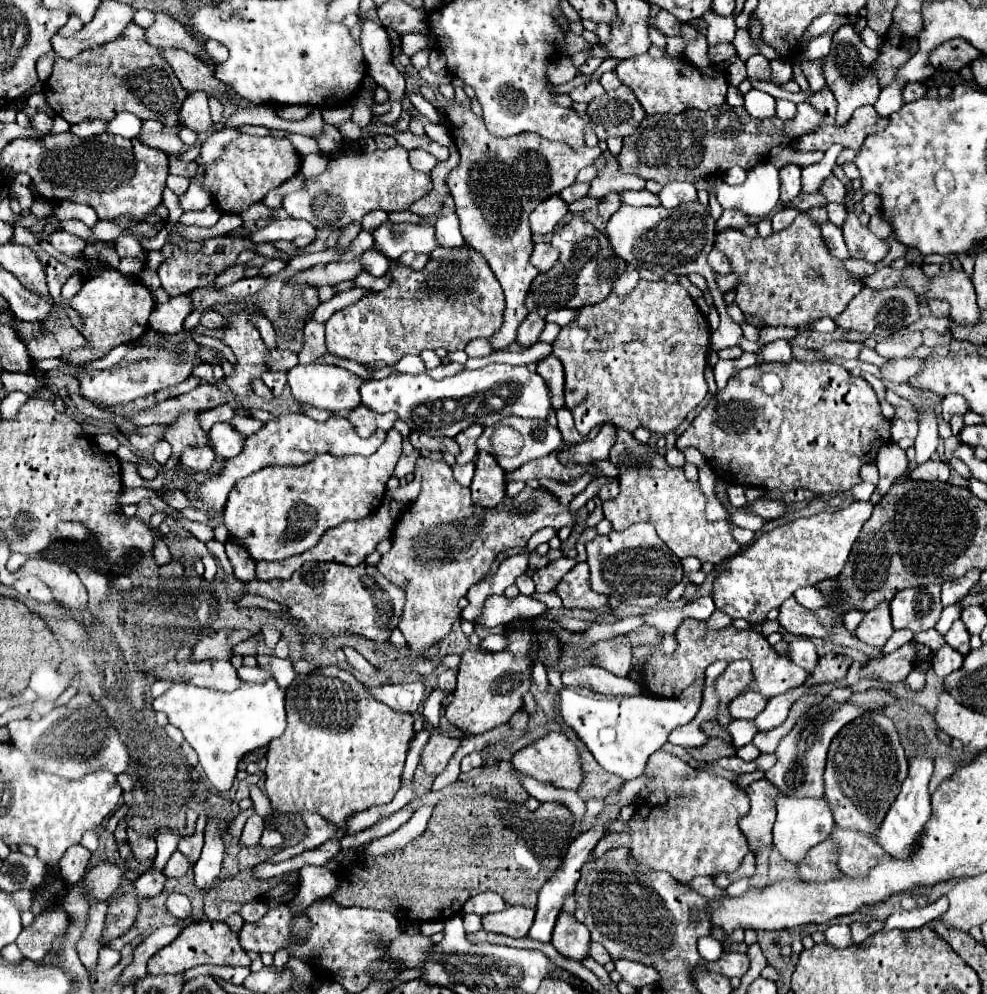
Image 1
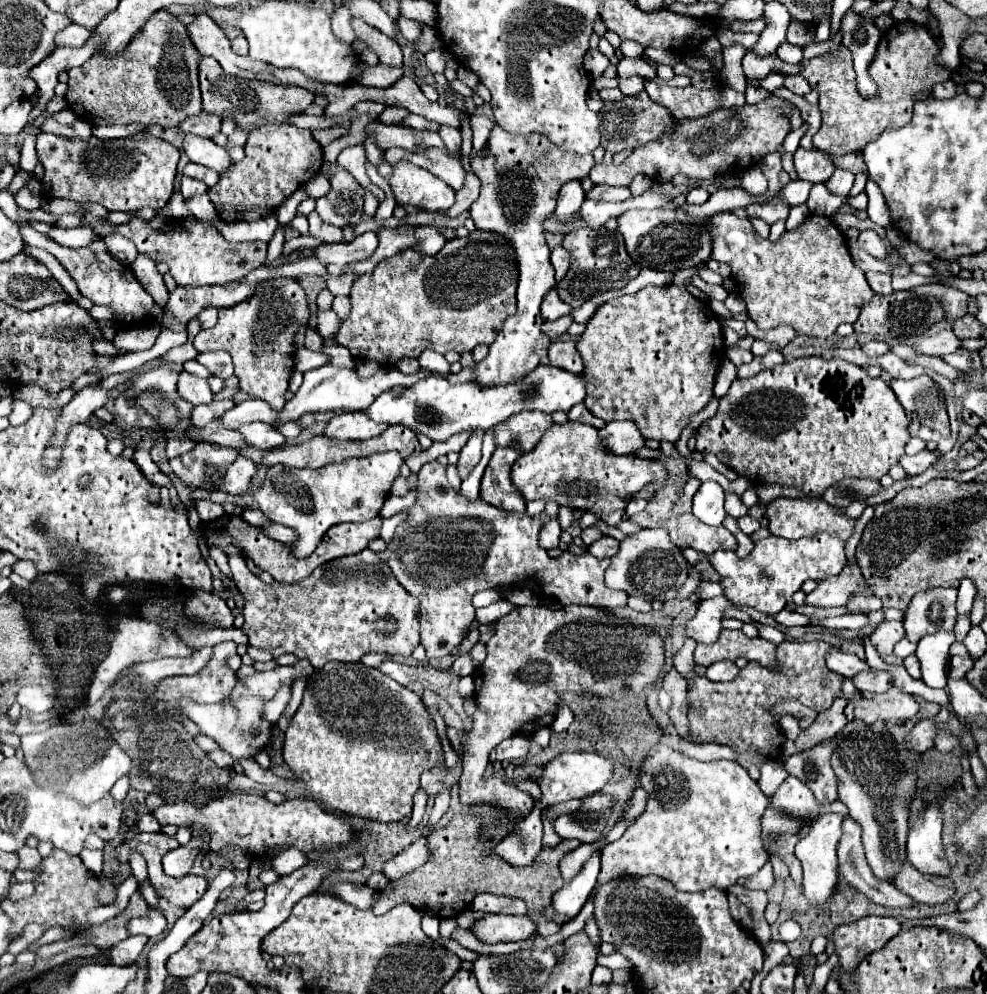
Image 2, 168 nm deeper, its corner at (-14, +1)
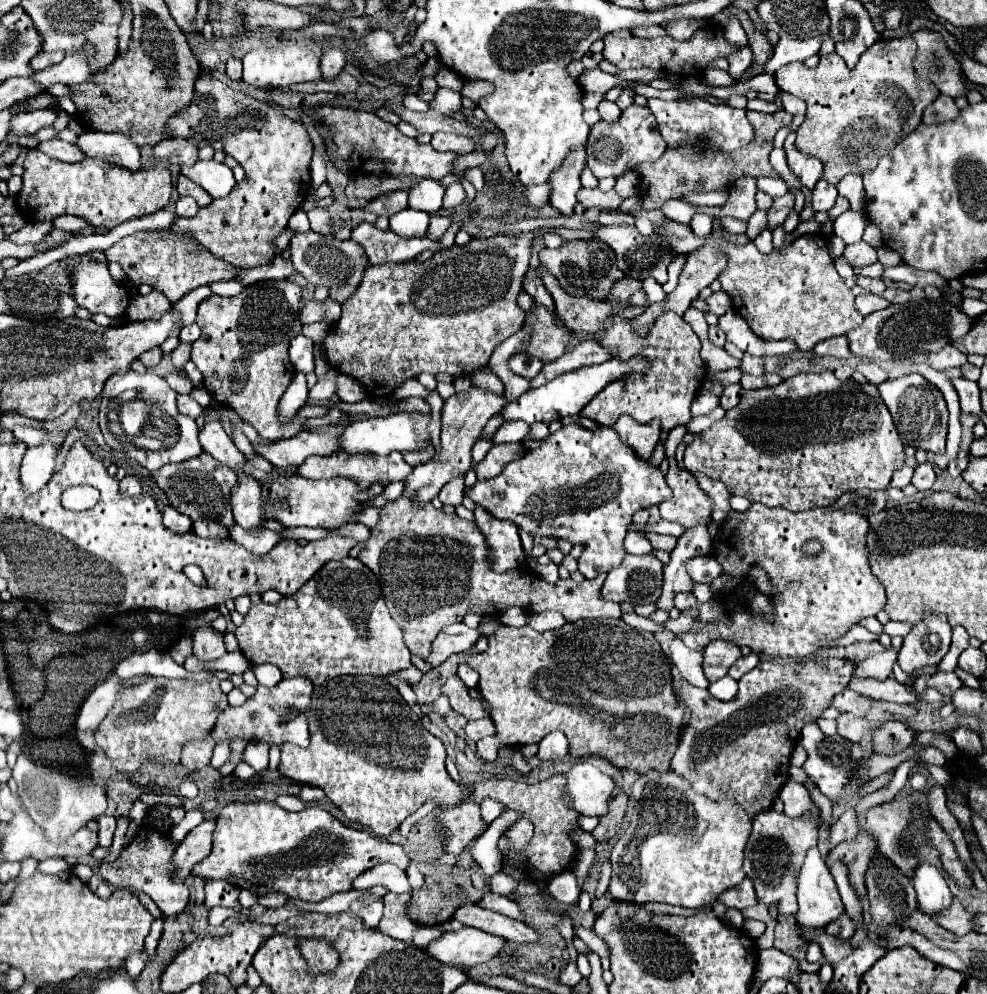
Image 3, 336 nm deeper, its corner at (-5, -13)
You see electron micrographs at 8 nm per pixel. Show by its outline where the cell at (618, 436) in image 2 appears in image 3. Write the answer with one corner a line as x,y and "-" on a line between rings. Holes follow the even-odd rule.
621,416
611,428
619,434
621,442
629,446
641,460
647,460
653,454
661,434
657,420
649,424
637,424
631,416

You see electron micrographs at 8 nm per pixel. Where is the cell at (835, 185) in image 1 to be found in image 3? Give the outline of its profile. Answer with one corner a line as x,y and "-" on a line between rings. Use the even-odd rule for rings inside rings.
819,180
817,188
813,188
813,208
815,212
821,210
831,210
837,200
837,188
831,186
827,180

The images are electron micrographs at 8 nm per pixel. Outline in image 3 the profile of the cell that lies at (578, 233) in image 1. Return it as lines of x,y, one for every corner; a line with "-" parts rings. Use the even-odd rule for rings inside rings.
573,240
565,242
561,248
543,248
539,252
541,266
545,266
561,284
561,288
571,296
587,296
591,300
607,300
615,282
623,280
623,272
617,268
615,252
601,240

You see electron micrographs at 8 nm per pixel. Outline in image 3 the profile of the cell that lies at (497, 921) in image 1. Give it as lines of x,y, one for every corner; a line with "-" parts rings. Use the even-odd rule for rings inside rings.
461,928
459,932
445,932
425,950
431,956
437,956
443,964
453,964
465,970
495,958
503,946
505,940
501,936
485,934
477,928

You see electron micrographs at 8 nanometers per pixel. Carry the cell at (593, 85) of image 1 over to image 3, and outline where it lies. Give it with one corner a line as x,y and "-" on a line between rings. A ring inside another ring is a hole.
603,100
603,102
599,104
599,114
601,114
601,118
603,118
603,120
607,120
607,122
613,122
613,120
617,120
617,118
619,118
621,110
617,108
617,104
615,104
615,102

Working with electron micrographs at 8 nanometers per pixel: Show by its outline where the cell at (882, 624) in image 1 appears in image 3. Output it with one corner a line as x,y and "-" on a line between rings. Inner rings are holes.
887,648
885,652
869,654
865,660
861,660
857,664
855,674
861,676
861,678
885,680
891,674
891,668
893,668
895,662
897,662
897,650
895,648

